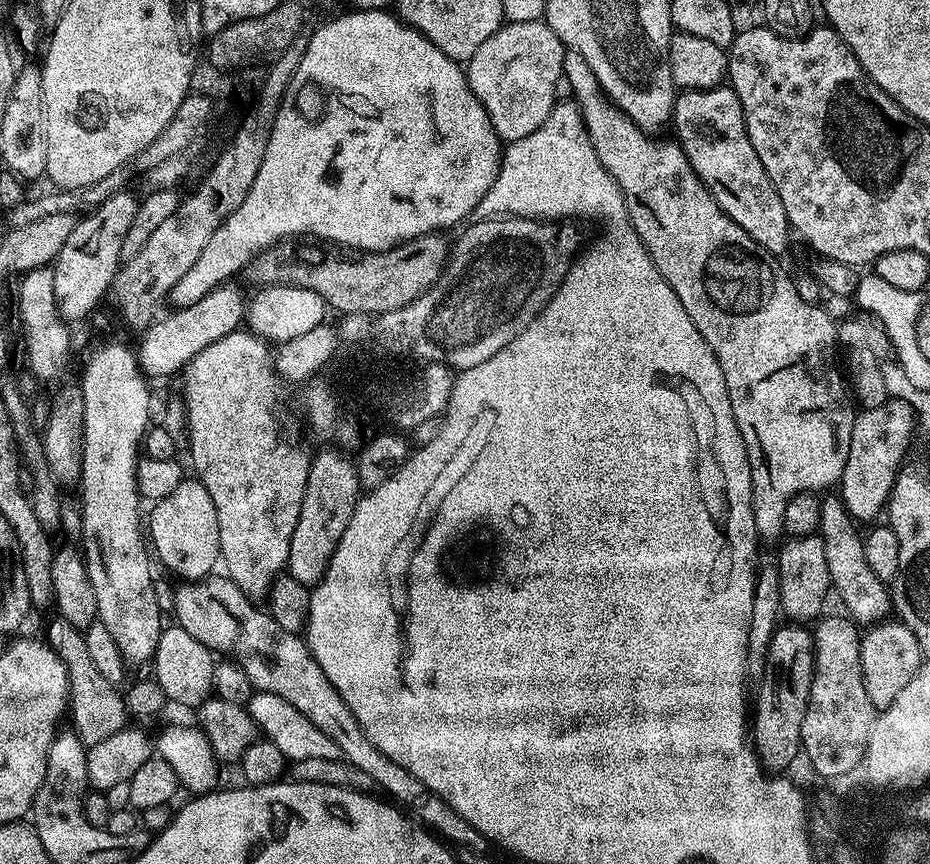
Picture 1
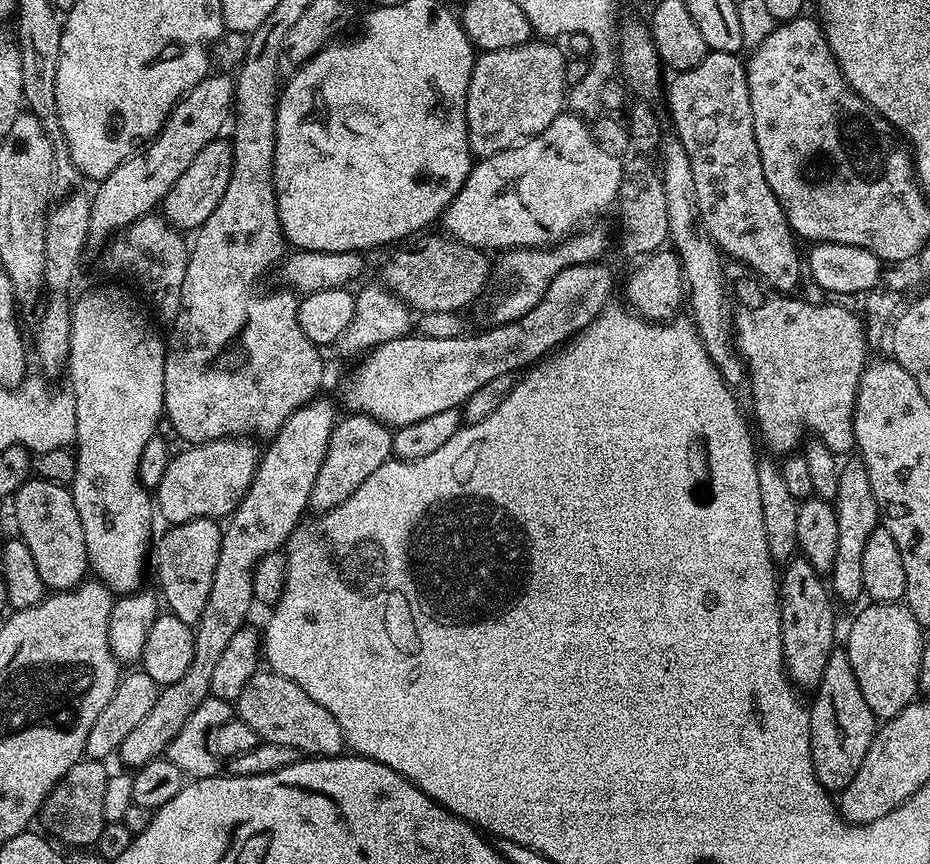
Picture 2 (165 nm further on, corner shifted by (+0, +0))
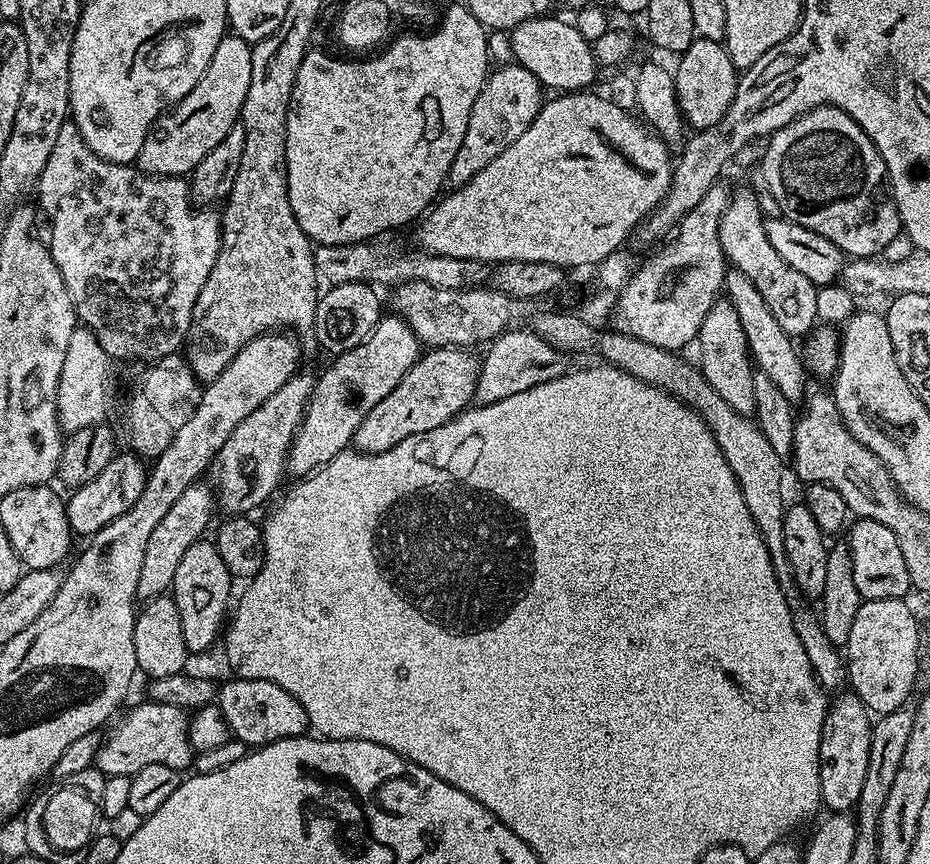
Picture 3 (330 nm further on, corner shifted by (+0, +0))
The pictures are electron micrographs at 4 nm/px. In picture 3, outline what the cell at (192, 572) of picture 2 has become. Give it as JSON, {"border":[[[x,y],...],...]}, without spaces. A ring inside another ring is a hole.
{"border":[[[211,539],[196,540],[194,546],[186,550],[182,562],[178,562],[178,570],[174,570],[170,595],[178,606],[178,618],[182,622],[182,638],[189,653],[204,652],[216,639],[216,643],[221,639],[222,629],[230,612],[230,601],[233,599],[232,584],[234,585],[234,578],[230,570],[226,570],[226,562],[222,562],[222,554],[218,554]]]}

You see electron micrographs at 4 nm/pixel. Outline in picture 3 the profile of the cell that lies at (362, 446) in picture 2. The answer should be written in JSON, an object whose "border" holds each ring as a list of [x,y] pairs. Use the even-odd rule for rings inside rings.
{"border":[[[434,348],[425,351],[417,360],[416,365],[410,369],[362,418],[362,426],[354,434],[352,444],[356,452],[385,452],[398,446],[398,442],[406,442],[414,434],[426,434],[438,426],[442,426],[447,420],[453,420],[464,409],[473,403],[472,395],[476,389],[480,365],[482,363],[479,355],[467,348]]]}

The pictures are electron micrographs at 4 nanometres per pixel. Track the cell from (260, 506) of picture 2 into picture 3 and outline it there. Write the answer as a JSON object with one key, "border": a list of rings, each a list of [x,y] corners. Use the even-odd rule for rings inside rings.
{"border":[[[395,314],[381,318],[371,334],[361,344],[354,346],[354,350],[339,353],[333,359],[336,361],[324,373],[316,376],[312,397],[308,400],[304,417],[288,451],[287,471],[293,472],[296,478],[303,478],[324,464],[329,464],[339,452],[345,451],[352,444],[358,426],[362,426],[362,418],[366,418],[366,414],[370,414],[370,410],[374,410],[374,406],[378,406],[378,402],[382,402],[382,398],[386,398],[386,394],[390,394],[390,390],[402,382],[404,375],[416,365],[421,355],[422,345],[414,330],[410,330],[404,319]]]}

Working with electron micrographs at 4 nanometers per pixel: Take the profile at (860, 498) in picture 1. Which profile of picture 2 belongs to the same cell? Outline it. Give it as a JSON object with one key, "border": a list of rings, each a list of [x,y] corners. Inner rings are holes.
{"border":[[[855,463],[844,464],[839,469],[838,492],[834,501],[838,518],[838,554],[830,573],[830,592],[837,601],[856,600],[864,596],[862,553],[866,550],[866,538],[870,538],[870,534],[874,534],[880,524],[880,511],[876,505],[874,490],[870,490],[870,474],[866,474],[863,463]]]}

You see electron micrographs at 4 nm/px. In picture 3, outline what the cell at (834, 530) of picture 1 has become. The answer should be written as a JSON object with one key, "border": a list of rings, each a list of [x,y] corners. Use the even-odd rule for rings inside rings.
{"border":[[[727,269],[724,277],[723,289],[727,299],[730,300],[736,311],[738,311],[739,322],[746,333],[749,355],[752,357],[757,371],[762,372],[770,378],[770,382],[778,387],[788,401],[793,404],[801,403],[806,396],[808,386],[808,371],[805,361],[800,358],[794,346],[793,337],[786,335],[782,326],[774,319],[774,314],[758,293],[754,284],[741,271]]]}

